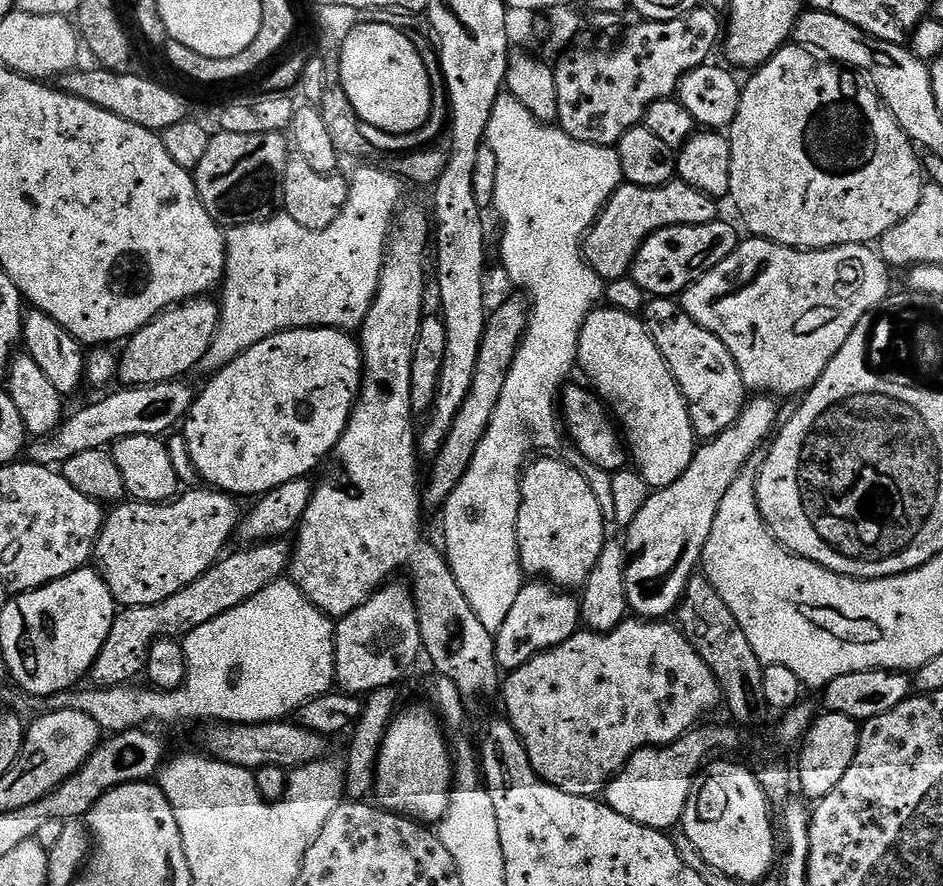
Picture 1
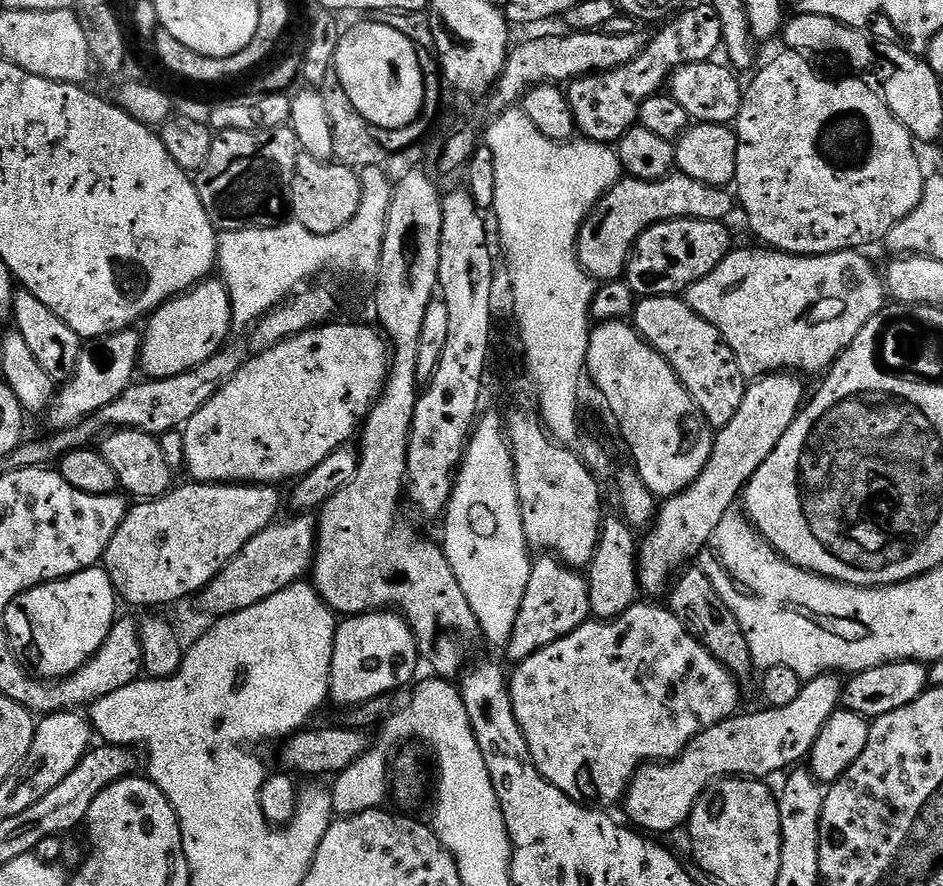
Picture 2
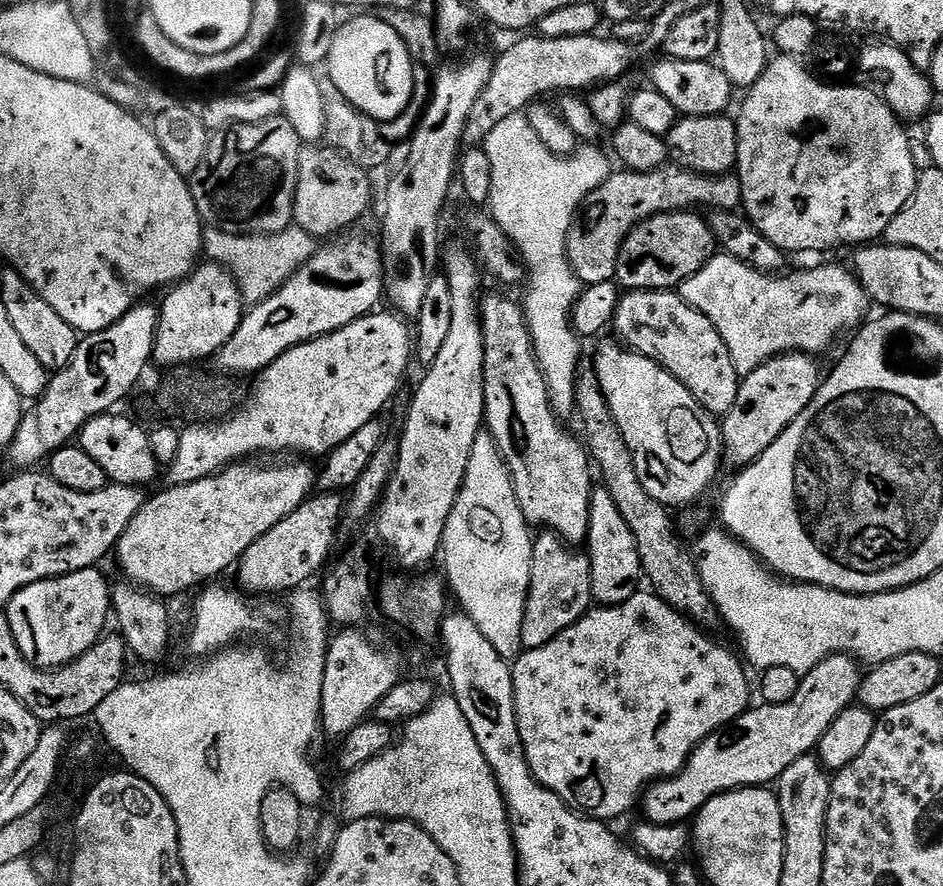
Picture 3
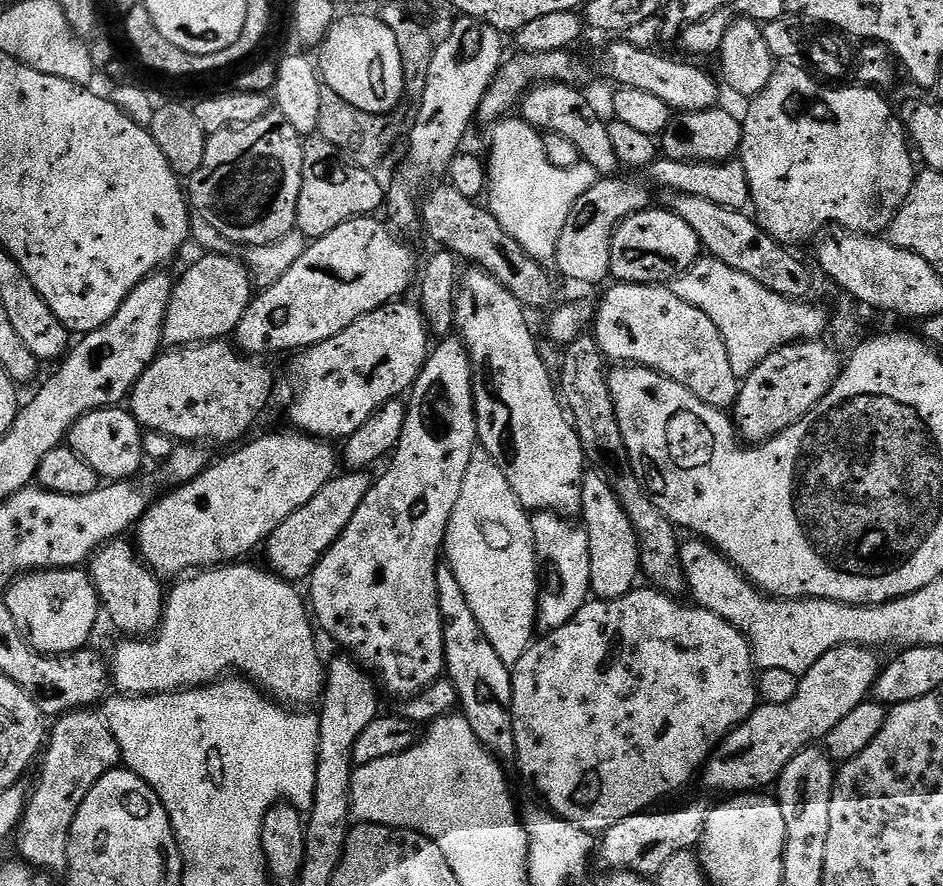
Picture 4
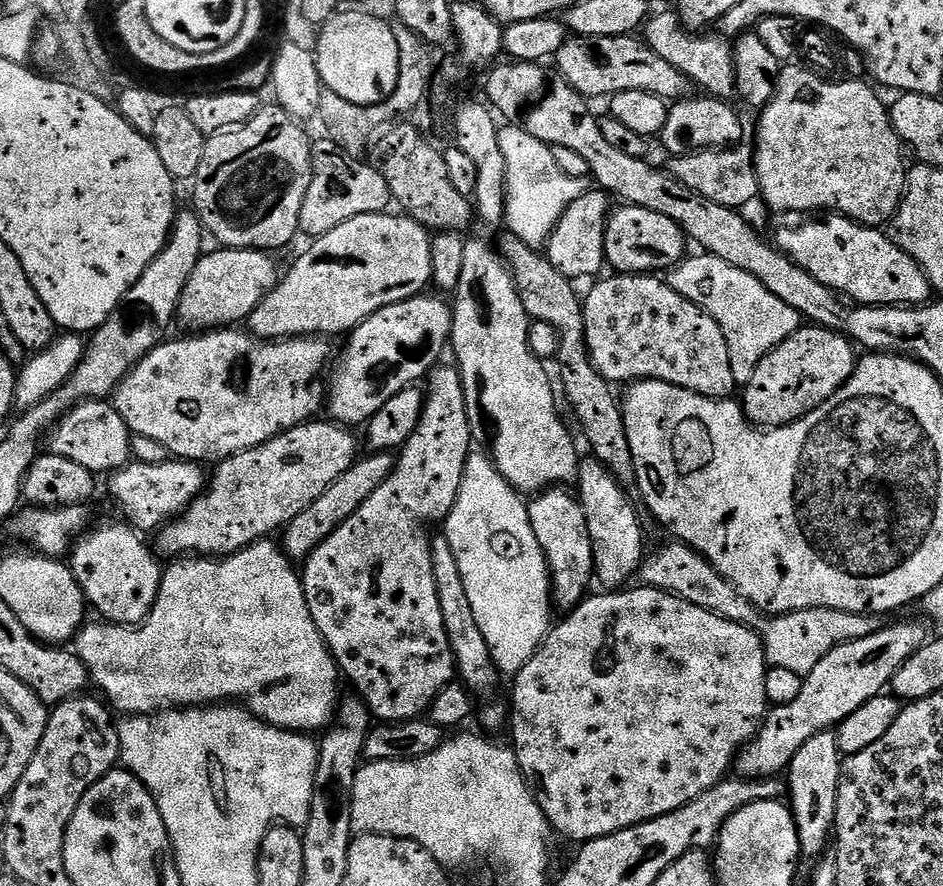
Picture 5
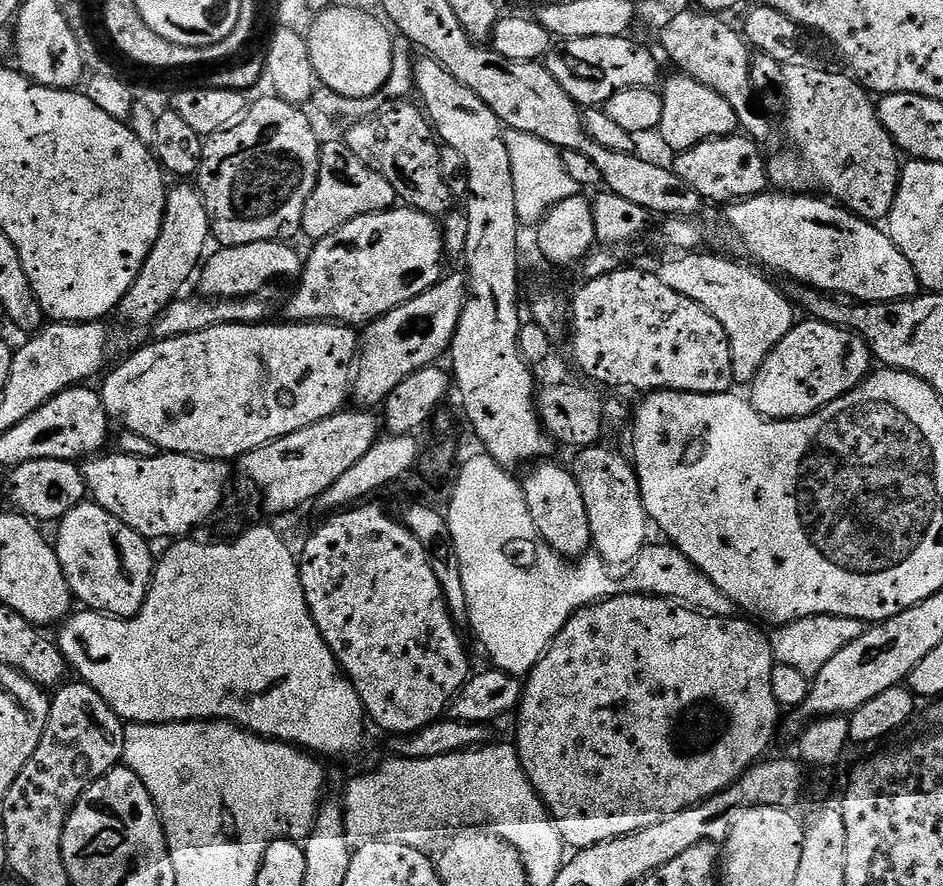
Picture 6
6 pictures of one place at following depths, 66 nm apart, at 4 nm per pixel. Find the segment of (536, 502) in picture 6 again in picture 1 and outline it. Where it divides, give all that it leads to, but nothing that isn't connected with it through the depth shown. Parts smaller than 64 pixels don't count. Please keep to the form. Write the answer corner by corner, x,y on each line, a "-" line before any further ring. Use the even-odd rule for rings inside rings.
547,582
525,583
506,622
502,622
502,630
494,633
496,664
501,670
520,668
538,654
566,642
575,632
581,631
581,628
580,601
571,591
561,590
555,584

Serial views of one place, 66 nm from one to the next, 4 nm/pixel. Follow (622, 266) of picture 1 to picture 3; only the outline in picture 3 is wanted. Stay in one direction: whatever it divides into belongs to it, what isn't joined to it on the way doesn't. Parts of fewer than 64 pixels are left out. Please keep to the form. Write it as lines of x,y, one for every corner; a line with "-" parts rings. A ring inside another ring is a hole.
673,163
653,172
616,170
580,203
566,238
568,262
581,285
606,282
616,275
618,250
622,250
622,242
626,242
628,235
642,221
663,212
702,210
700,208
735,212
741,205
742,186
740,177
735,174
707,176
679,168

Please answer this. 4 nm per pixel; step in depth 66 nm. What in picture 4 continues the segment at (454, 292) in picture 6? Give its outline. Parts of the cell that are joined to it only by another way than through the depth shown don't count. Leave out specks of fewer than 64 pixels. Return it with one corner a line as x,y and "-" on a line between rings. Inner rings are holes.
393,302
367,312
342,334
303,349
293,359
297,359
292,364
296,397
288,416
295,431
343,442
386,402
403,397
411,389
428,361
430,333
419,307
404,303

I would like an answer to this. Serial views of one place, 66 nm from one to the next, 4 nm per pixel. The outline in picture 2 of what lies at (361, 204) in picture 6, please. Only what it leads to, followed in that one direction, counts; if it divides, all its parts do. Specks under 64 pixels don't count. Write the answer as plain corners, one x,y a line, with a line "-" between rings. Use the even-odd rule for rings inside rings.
301,154
294,166
292,189
288,192
288,208
291,219
295,223
306,226
310,234
325,236
334,234
334,230
342,230
354,218
360,205
362,186
355,168
332,160
319,160
313,156

